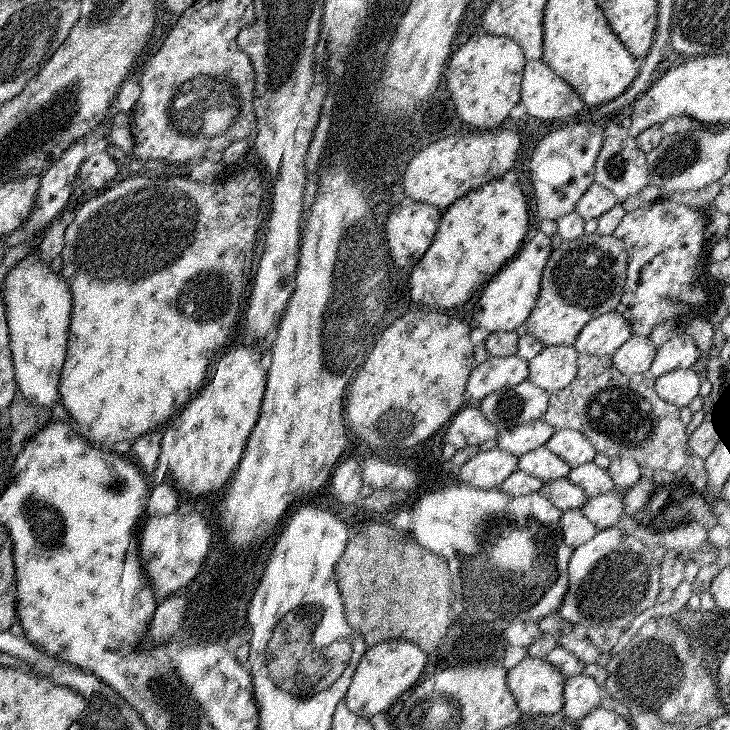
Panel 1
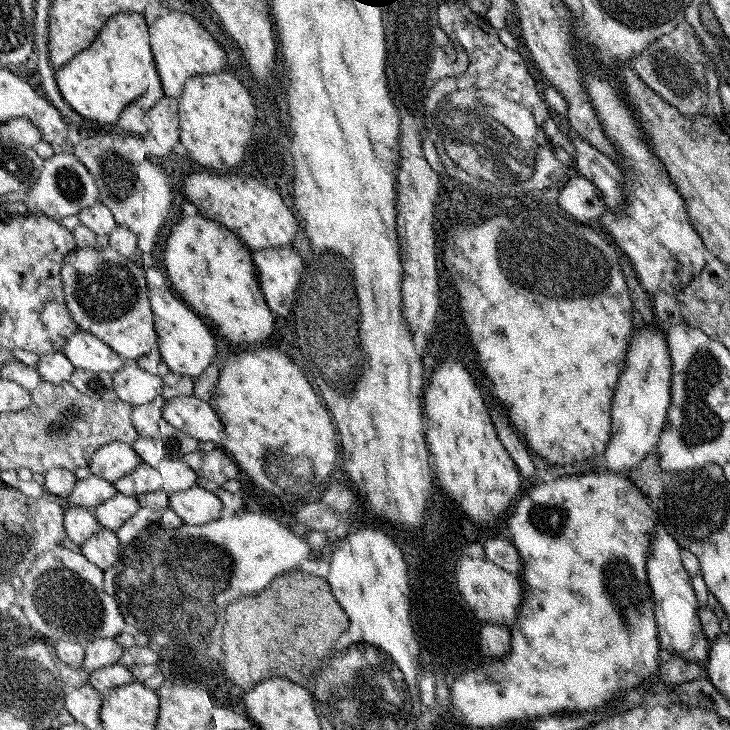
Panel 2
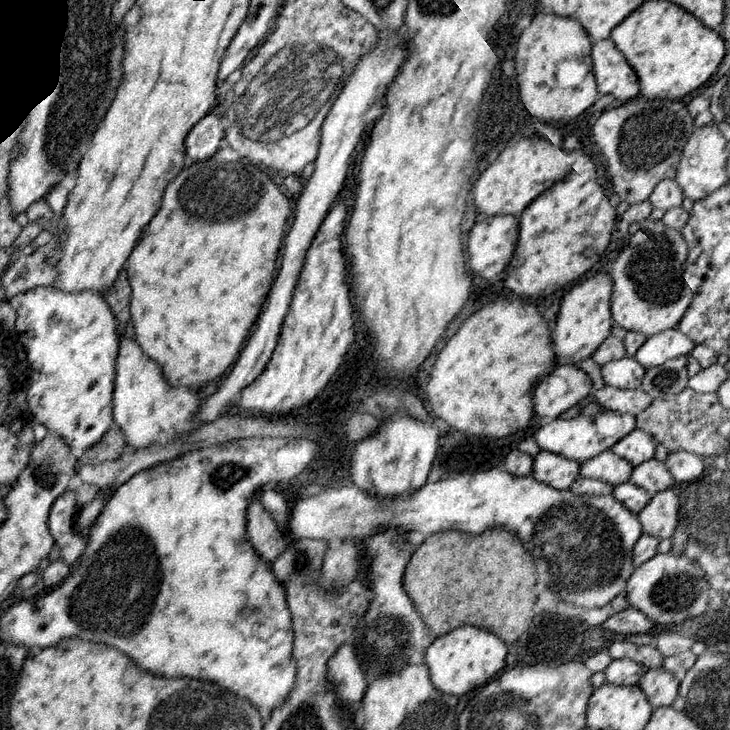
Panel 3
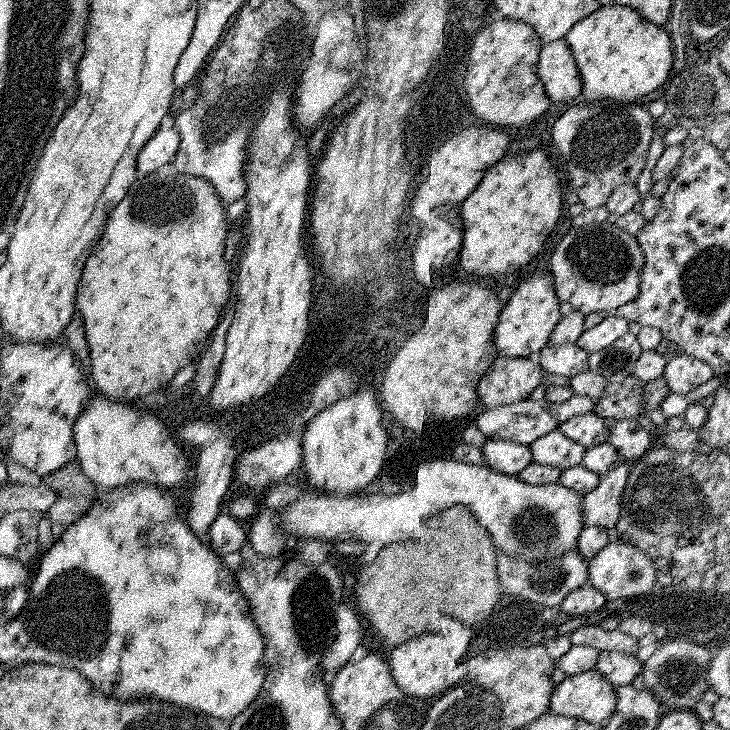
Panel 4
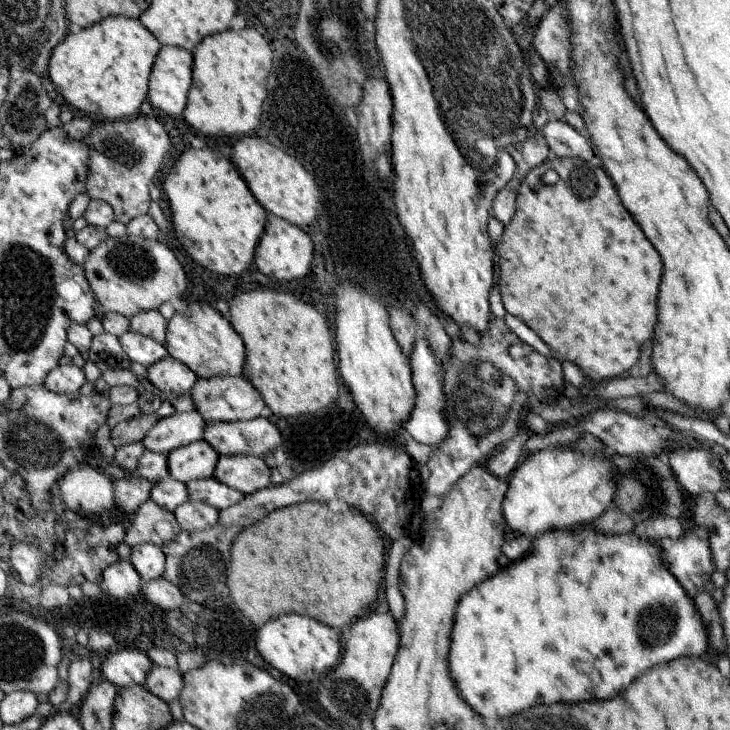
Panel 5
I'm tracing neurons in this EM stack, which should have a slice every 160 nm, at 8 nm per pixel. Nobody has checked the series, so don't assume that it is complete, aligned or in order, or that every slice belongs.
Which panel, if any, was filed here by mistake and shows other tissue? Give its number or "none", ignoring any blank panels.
none

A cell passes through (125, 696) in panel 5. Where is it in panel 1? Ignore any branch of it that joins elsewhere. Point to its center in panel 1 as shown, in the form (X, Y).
(538, 688)

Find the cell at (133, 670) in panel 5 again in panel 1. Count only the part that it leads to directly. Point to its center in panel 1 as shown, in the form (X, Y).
(582, 695)

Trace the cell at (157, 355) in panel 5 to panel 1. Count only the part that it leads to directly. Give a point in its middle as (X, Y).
(604, 336)

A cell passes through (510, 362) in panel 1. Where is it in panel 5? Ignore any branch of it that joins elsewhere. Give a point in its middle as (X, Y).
(231, 399)

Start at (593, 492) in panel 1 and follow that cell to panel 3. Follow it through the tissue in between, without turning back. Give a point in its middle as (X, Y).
(653, 477)

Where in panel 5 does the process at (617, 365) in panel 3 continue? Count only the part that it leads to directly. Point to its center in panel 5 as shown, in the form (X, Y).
(167, 375)

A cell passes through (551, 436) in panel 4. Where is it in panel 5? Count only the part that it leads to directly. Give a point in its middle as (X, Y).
(197, 461)

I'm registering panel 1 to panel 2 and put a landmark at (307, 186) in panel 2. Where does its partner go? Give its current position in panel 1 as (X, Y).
(389, 142)

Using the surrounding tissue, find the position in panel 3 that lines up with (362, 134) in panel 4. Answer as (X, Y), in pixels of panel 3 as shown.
(415, 124)

